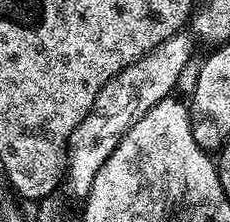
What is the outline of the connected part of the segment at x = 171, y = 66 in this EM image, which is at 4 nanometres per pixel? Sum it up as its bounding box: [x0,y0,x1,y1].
[68,33,192,192]

